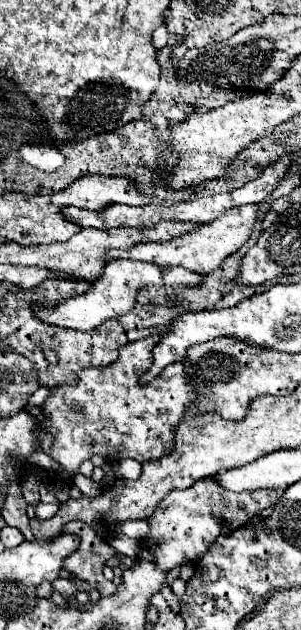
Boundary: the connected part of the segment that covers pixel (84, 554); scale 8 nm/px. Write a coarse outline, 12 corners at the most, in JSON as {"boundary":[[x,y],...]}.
{"boundary":[[82,521],[64,525],[78,535],[80,547],[62,567],[88,581],[100,595],[116,585],[104,579],[104,559],[118,551]]}

